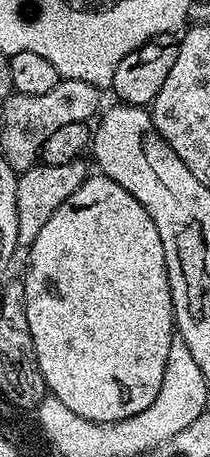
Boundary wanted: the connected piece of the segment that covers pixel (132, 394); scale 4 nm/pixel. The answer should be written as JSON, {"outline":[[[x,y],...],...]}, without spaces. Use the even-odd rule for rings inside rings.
{"outline":[[[100,174],[90,175],[65,202],[47,218],[47,226],[39,230],[39,238],[28,249],[29,269],[23,275],[25,285],[25,301],[27,302],[27,326],[31,326],[33,353],[37,359],[39,370],[45,379],[45,387],[67,410],[73,410],[83,418],[93,420],[97,424],[113,424],[132,416],[138,406],[150,404],[162,385],[163,370],[167,366],[167,358],[175,347],[175,321],[173,318],[173,299],[167,278],[167,266],[163,254],[163,242],[159,238],[159,230],[155,230],[155,222],[151,222],[151,214],[143,210],[139,202],[123,186],[111,182],[111,178]]]}

